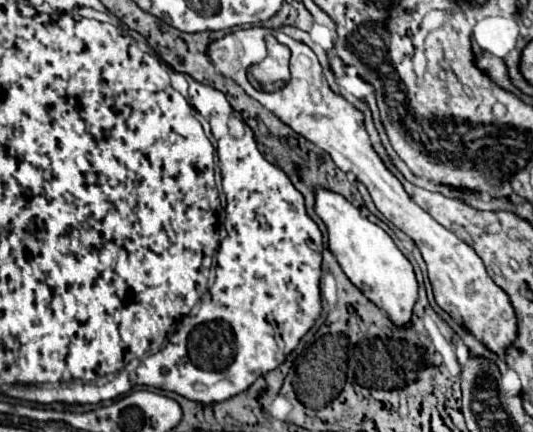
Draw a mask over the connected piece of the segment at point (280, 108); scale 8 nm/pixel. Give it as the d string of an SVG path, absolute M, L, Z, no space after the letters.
M264 27L239 29L225 36L223 40L217 40L215 52L211 44L209 56L215 68L223 76L235 80L251 98L261 102L267 110L271 110L279 120L291 126L297 134L305 136L309 142L325 150L341 170L355 174L355 178L367 186L377 210L419 246L423 260L427 262L435 302L447 314L451 314L455 322L461 322L489 350L493 350L499 356L505 354L505 348L517 336L517 320L515 320L515 312L509 302L509 296L489 278L481 258L475 254L471 246L459 240L453 232L445 230L439 222L435 222L427 212L423 212L423 208L419 208L407 196L403 184L385 168L385 164L373 150L369 142L369 134L363 126L363 112L355 108L351 102L347 102L341 94L335 94L329 88L327 78L313 50L307 44L293 40L287 34L279 32L279 40L291 50L291 80L285 84L285 88L271 92L271 94L259 92L251 86L246 71L249 66L265 58L264 38L267 32L268 30Z

